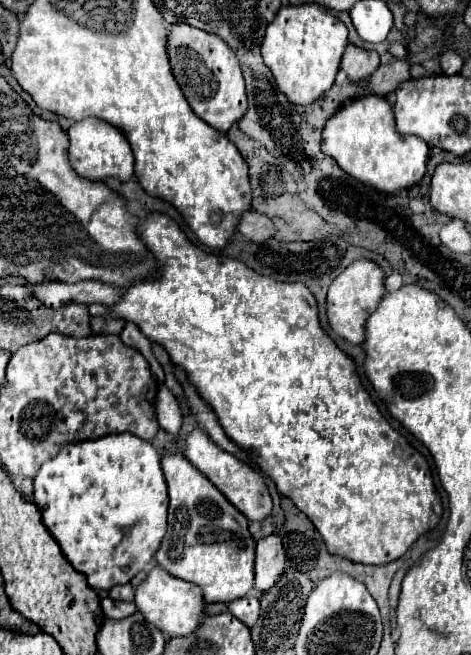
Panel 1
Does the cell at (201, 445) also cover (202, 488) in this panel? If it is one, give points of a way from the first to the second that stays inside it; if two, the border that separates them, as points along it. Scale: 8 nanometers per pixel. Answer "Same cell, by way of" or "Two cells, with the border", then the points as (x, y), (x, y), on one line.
Two cells, with the border (181, 452), (249, 521)

